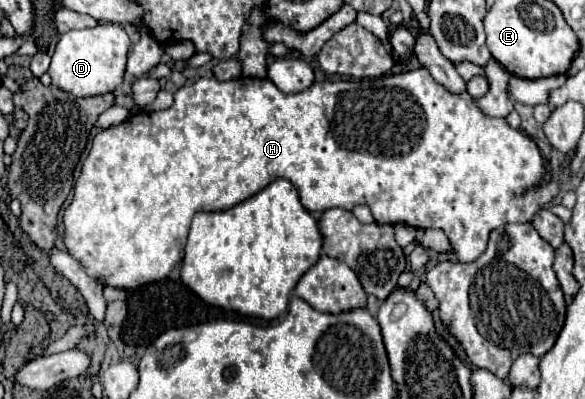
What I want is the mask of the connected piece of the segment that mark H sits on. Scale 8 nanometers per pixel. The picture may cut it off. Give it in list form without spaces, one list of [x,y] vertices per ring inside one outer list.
[[[420,67],[420,69],[414,69],[414,71],[406,71],[406,73],[400,73],[400,75],[386,75],[386,77],[378,77],[378,79],[350,79],[350,81],[322,81],[322,83],[314,83],[312,87],[308,87],[306,91],[302,93],[296,93],[296,95],[290,95],[290,93],[282,93],[270,79],[254,79],[254,77],[240,77],[240,79],[232,79],[232,81],[218,81],[218,79],[198,79],[196,83],[192,85],[186,85],[186,87],[180,87],[176,93],[174,93],[174,105],[166,111],[156,111],[156,113],[146,113],[146,111],[140,111],[138,115],[130,115],[124,123],[116,125],[116,127],[108,127],[108,129],[102,129],[96,133],[94,141],[92,141],[92,149],[82,165],[82,173],[76,181],[76,187],[74,187],[74,197],[72,197],[72,203],[68,205],[68,209],[64,211],[64,243],[68,247],[68,253],[78,259],[82,263],[82,267],[88,271],[90,277],[94,277],[98,283],[102,285],[112,285],[112,287],[120,287],[120,289],[136,289],[140,285],[146,285],[146,283],[152,283],[152,281],[160,281],[164,279],[170,269],[182,261],[184,257],[184,245],[186,245],[186,237],[188,237],[188,229],[190,229],[190,223],[192,223],[192,215],[196,211],[220,211],[220,209],[228,209],[228,207],[234,207],[236,203],[252,197],[254,193],[262,191],[268,183],[276,181],[276,179],[288,179],[296,189],[298,189],[298,195],[300,195],[300,203],[306,211],[310,213],[322,213],[326,209],[332,209],[332,207],[342,207],[342,209],[348,209],[352,211],[354,207],[358,205],[368,205],[376,223],[388,223],[388,225],[410,225],[414,229],[442,229],[448,237],[448,241],[452,243],[452,249],[456,253],[456,259],[460,263],[472,263],[476,261],[476,257],[480,257],[480,253],[484,253],[486,249],[486,243],[488,243],[488,235],[492,233],[492,229],[500,229],[508,223],[532,223],[532,219],[538,215],[538,211],[542,211],[546,205],[550,205],[554,201],[554,197],[558,195],[560,191],[560,183],[554,181],[554,179],[546,179],[546,165],[544,165],[544,157],[540,155],[536,143],[520,129],[512,129],[506,119],[494,119],[494,117],[488,117],[486,113],[480,111],[480,107],[474,103],[474,99],[464,91],[464,93],[448,93],[448,89],[444,89],[440,83],[434,81],[434,77],[428,73],[428,69]]]

